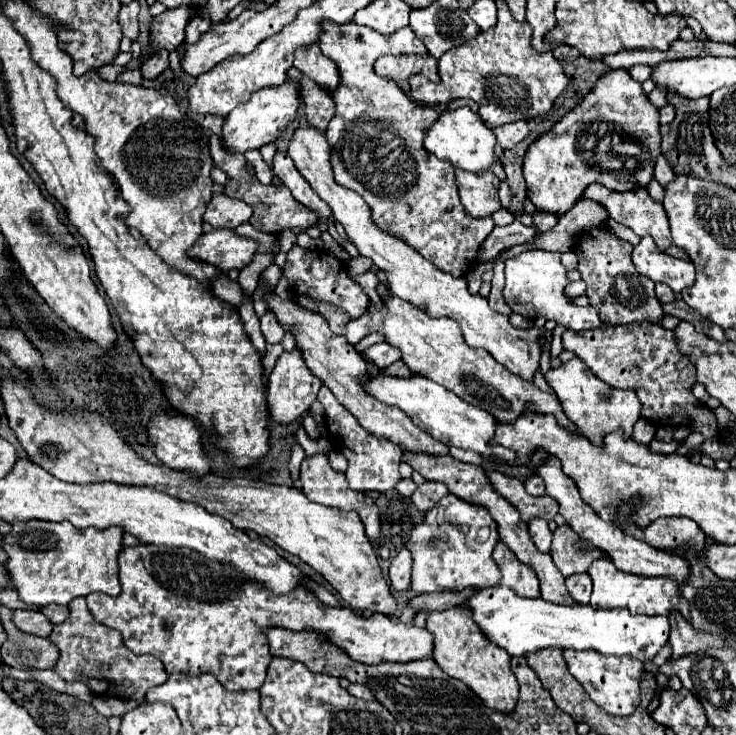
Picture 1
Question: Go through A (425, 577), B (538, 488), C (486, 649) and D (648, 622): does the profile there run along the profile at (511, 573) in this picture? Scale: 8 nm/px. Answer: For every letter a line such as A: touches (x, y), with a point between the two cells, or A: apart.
A: touches (495, 562)
B: apart
C: apart
D: touches (516, 593)

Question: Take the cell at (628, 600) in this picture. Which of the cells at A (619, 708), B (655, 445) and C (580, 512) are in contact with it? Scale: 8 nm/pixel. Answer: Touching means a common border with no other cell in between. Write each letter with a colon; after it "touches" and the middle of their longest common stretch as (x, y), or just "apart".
A: apart
B: apart
C: touches (632, 573)

